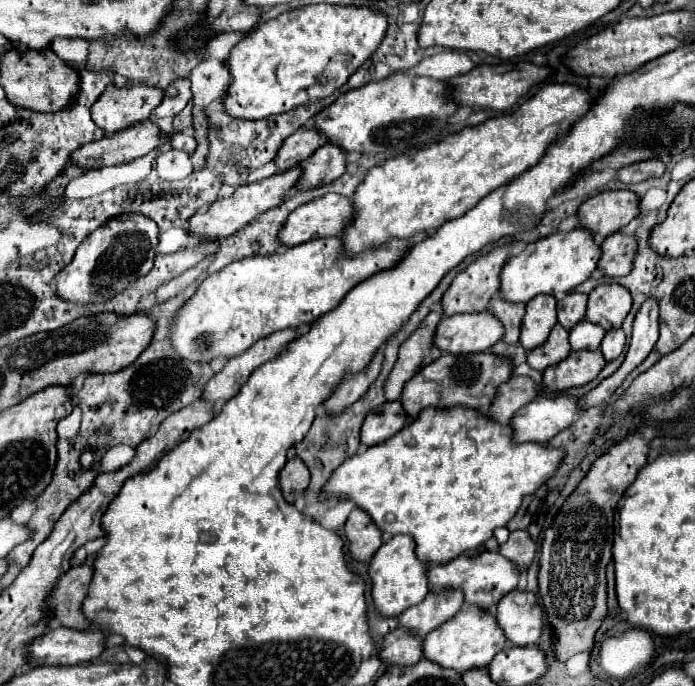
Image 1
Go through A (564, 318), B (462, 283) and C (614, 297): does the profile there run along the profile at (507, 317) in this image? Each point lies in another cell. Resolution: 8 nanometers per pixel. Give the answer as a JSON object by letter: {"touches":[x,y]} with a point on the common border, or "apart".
{"A":"apart","B":{"touches":[489,300]},"C":"apart"}

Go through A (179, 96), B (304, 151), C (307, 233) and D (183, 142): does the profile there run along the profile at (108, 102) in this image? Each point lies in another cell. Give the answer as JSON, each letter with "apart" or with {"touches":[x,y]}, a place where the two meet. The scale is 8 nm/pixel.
{"A":{"touches":[160,102]},"B":"apart","C":"apart","D":"apart"}

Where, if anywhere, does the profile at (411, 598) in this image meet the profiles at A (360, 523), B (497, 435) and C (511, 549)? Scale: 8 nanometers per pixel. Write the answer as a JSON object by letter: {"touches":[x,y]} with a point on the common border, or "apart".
{"A":{"touches":[376,551]},"B":{"touches":[414,547]},"C":"apart"}

